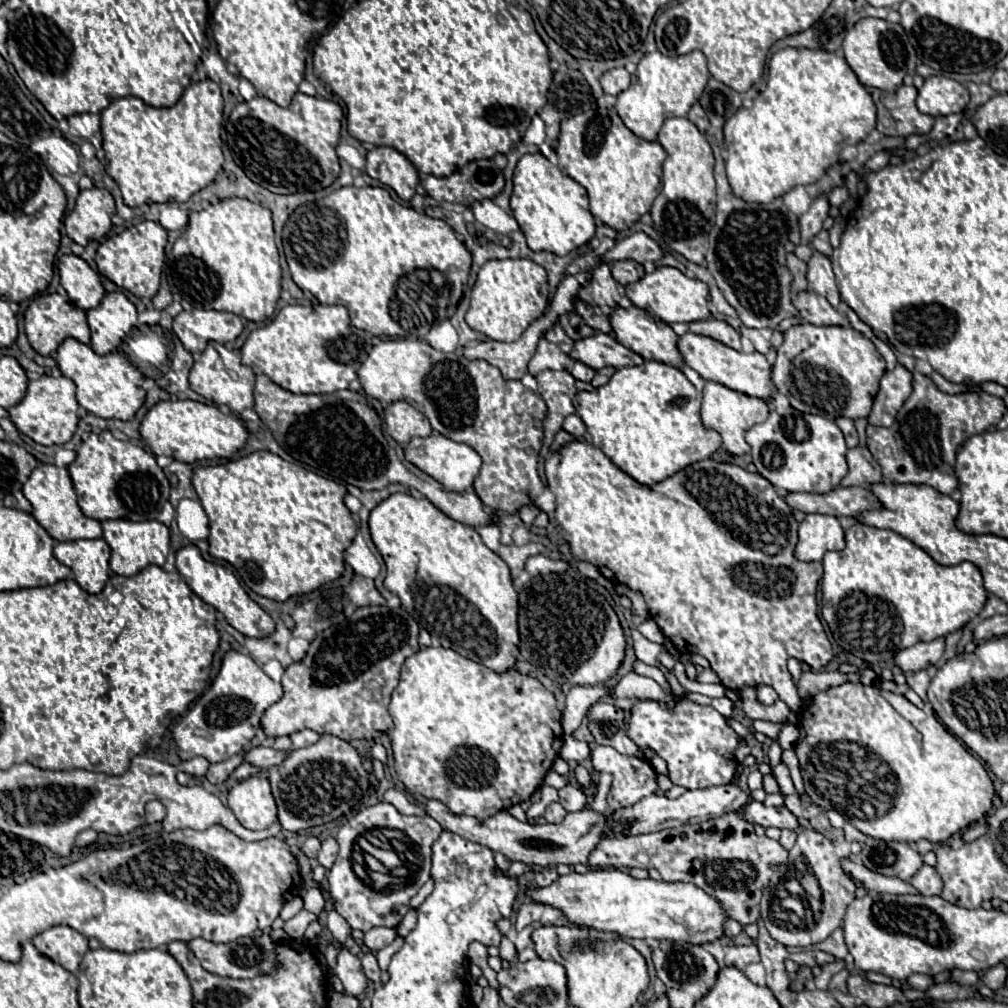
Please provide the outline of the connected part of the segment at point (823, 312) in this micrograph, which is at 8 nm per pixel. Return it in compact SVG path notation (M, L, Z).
M798 292L794 296L794 308L798 310L800 322L816 326L844 326L844 316L838 314L824 296L814 292Z

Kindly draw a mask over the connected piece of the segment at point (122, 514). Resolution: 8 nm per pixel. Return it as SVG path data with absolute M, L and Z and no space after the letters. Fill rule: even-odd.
M110 430L90 434L78 448L76 460L68 466L78 506L84 516L94 520L126 518L126 520L156 520L162 506L168 502L168 480L156 464L154 454L132 444L116 440Z

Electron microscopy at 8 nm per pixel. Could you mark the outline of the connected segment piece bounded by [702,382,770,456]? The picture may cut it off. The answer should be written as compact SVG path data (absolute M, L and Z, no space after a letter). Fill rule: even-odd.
M706 382L704 386L704 398L702 398L702 422L706 428L712 428L716 430L720 436L722 436L722 442L724 442L724 448L734 454L734 456L742 456L742 454L748 454L750 452L750 446L748 442L744 440L748 428L752 428L754 424L766 420L768 416L768 404L760 398L754 398L754 396L746 396L742 392L736 392L736 390L730 390L726 388L724 384L718 384L718 382Z

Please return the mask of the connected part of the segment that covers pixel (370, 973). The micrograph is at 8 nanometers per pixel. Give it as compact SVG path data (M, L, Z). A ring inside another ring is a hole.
M372 952L362 956L362 968L364 968L364 974L368 976L368 980L372 980L374 984L380 984L380 968L378 968L376 956Z

